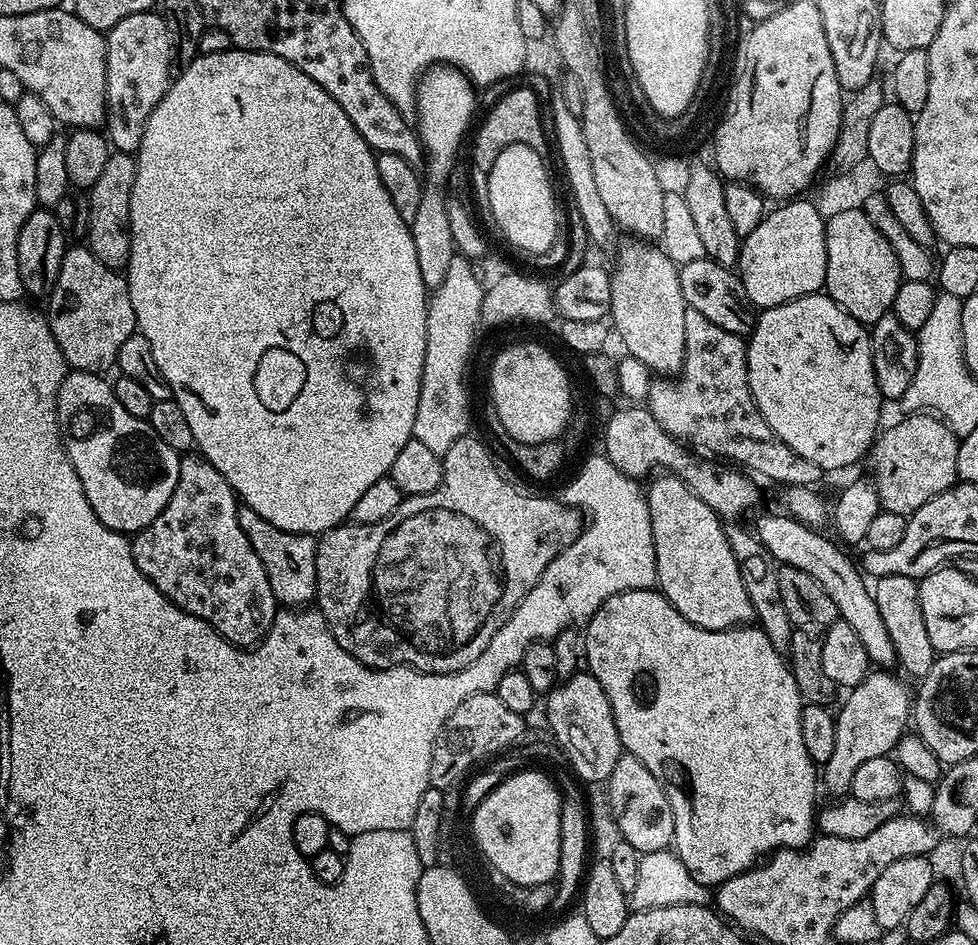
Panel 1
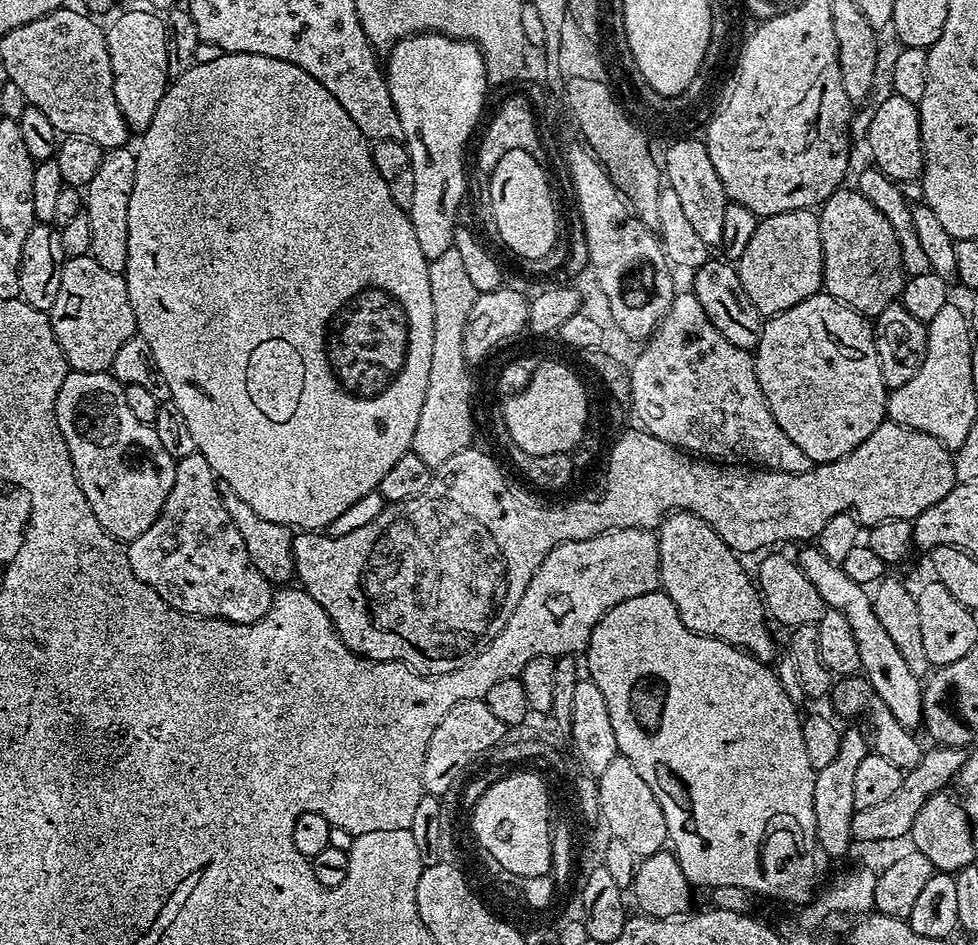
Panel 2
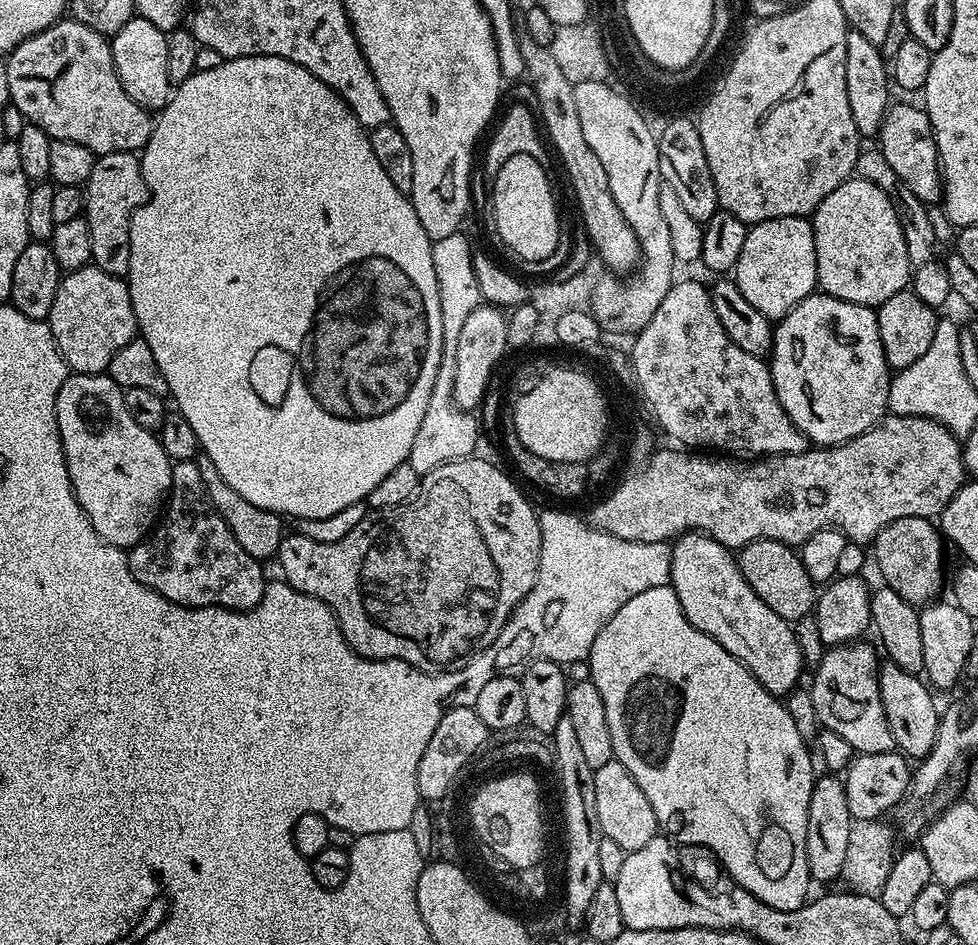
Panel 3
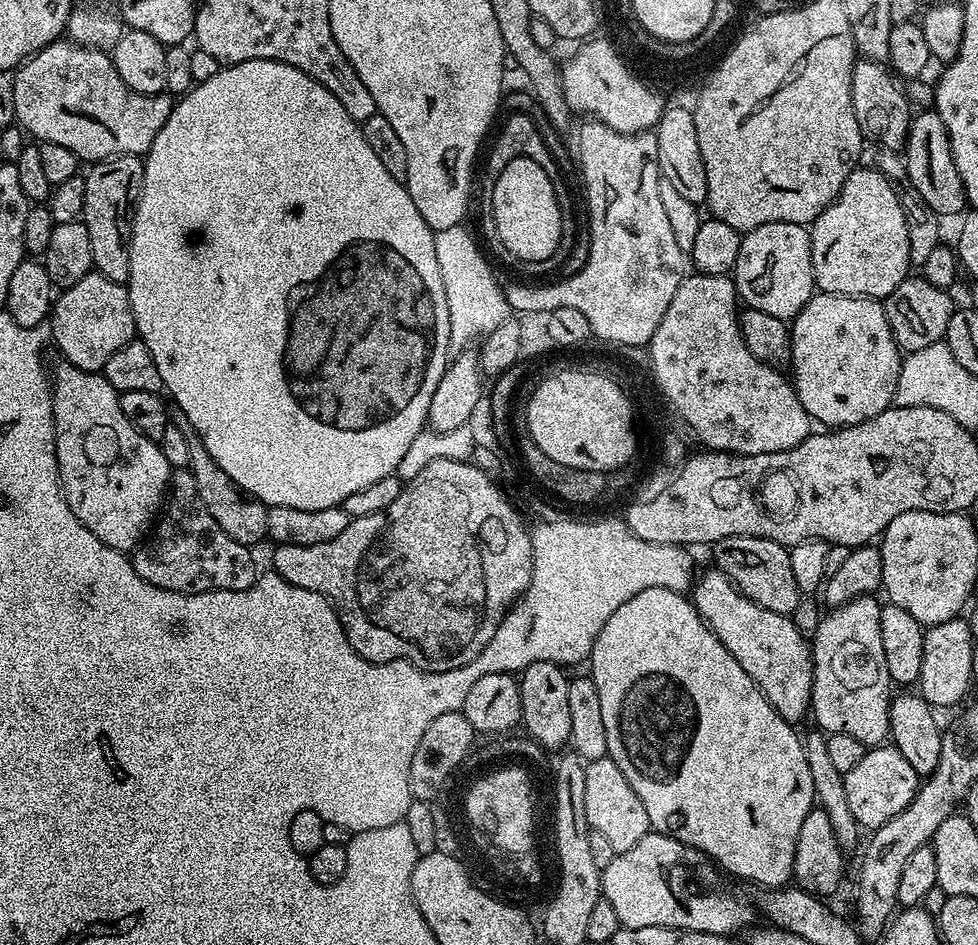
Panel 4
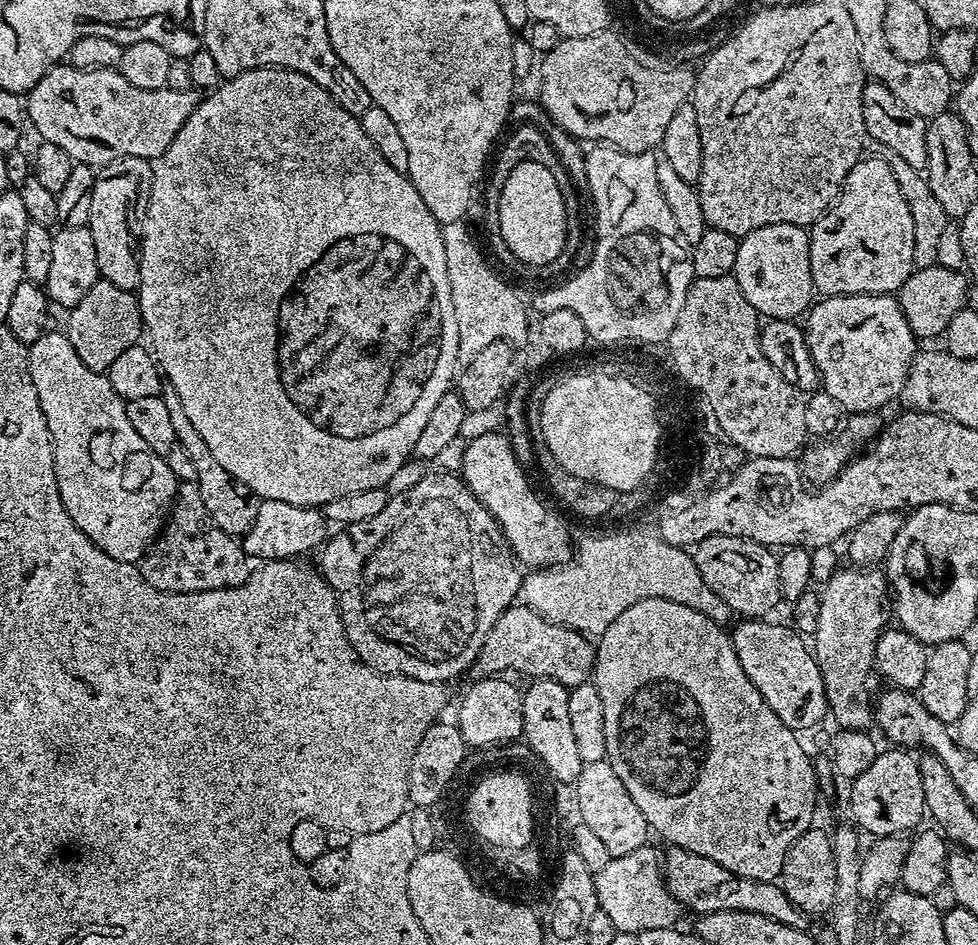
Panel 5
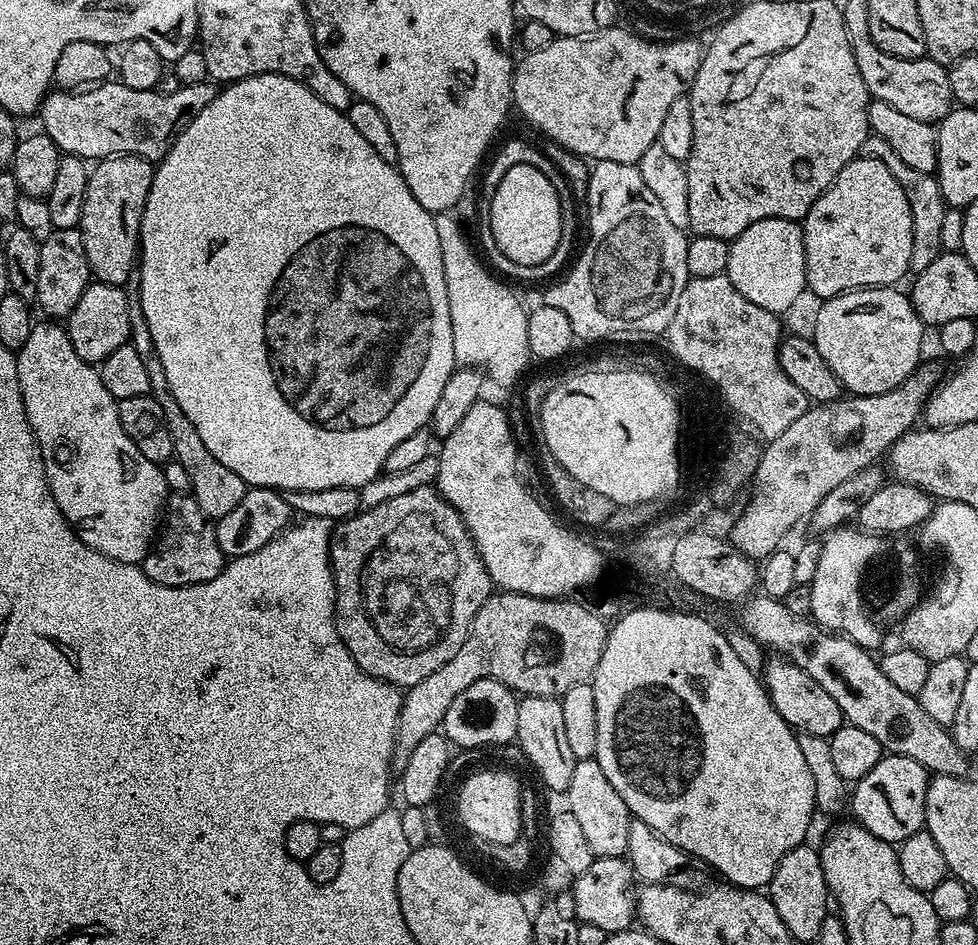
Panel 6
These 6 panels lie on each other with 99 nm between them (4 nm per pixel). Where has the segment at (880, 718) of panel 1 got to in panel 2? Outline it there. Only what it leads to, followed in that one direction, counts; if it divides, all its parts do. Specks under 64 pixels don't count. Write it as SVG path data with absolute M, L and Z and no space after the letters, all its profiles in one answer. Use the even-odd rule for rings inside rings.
M844 728L840 733L840 745L834 762L822 766L816 774L814 782L814 826L816 827L816 846L821 853L828 856L849 855L853 847L852 815L856 813L854 806L854 774L858 770L858 762L870 754L870 740L856 728Z

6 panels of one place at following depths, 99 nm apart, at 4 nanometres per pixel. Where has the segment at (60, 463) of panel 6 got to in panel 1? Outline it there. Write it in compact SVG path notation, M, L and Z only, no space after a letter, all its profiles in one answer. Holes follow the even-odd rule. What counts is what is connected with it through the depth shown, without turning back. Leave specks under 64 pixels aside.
M69 371L64 377L60 393L56 395L56 418L60 426L60 434L64 447L68 449L68 457L82 482L82 490L100 521L121 534L141 532L170 502L170 494L174 494L174 486L178 482L178 466L181 453L166 446L158 434L154 434L152 425L147 420L134 418L118 402L115 387L104 381L103 375L94 372Z

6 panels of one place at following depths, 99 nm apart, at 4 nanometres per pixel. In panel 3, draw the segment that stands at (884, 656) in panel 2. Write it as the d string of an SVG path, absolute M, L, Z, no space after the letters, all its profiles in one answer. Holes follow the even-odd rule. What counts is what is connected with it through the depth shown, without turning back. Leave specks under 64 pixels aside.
M889 660L881 665L879 682L882 707L895 747L913 761L923 760L926 754L930 754L930 750L934 750L942 713L940 708L936 709L936 700L932 697L933 689L919 675L904 671Z

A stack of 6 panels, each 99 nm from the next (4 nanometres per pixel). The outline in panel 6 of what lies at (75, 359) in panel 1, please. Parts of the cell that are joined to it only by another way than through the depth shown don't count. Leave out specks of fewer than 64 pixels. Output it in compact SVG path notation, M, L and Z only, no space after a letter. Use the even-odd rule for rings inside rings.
M89 283L78 304L66 317L66 331L74 350L78 350L78 358L90 365L100 365L110 358L110 354L114 354L114 350L129 343L132 334L128 305L130 296L124 291L123 287L114 284Z

